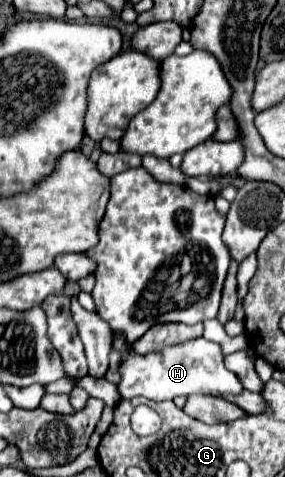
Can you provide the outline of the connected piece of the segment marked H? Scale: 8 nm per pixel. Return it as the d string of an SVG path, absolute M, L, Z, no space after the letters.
M113 332L113 350L125 352L119 364L121 380L117 384L121 386L121 398L145 396L147 400L159 402L159 400L173 400L175 396L191 396L191 394L239 396L243 390L239 376L223 366L221 348L205 338L193 338L191 342L181 342L181 346L167 346L167 350L161 350L159 354L141 356L131 348L131 344L123 338L123 334Z

